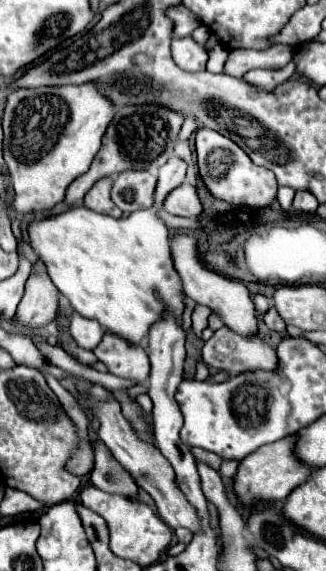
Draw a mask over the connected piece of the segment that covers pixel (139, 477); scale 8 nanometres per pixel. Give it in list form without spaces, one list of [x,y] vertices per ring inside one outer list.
[[[117,400],[89,402],[89,404],[91,404],[91,412],[95,412],[99,416],[99,422],[101,422],[99,438],[107,444],[107,448],[111,450],[111,454],[115,456],[115,460],[133,476],[133,480],[137,482],[137,486],[141,486],[155,500],[155,506],[157,506],[159,516],[169,526],[185,526],[191,532],[201,530],[197,512],[193,510],[193,506],[189,506],[187,498],[181,494],[179,486],[175,484],[173,468],[169,466],[169,462],[159,454],[159,450],[151,442],[145,442],[145,440],[141,440],[135,434],[135,430],[131,428],[131,424],[121,414],[121,406],[117,404]]]

